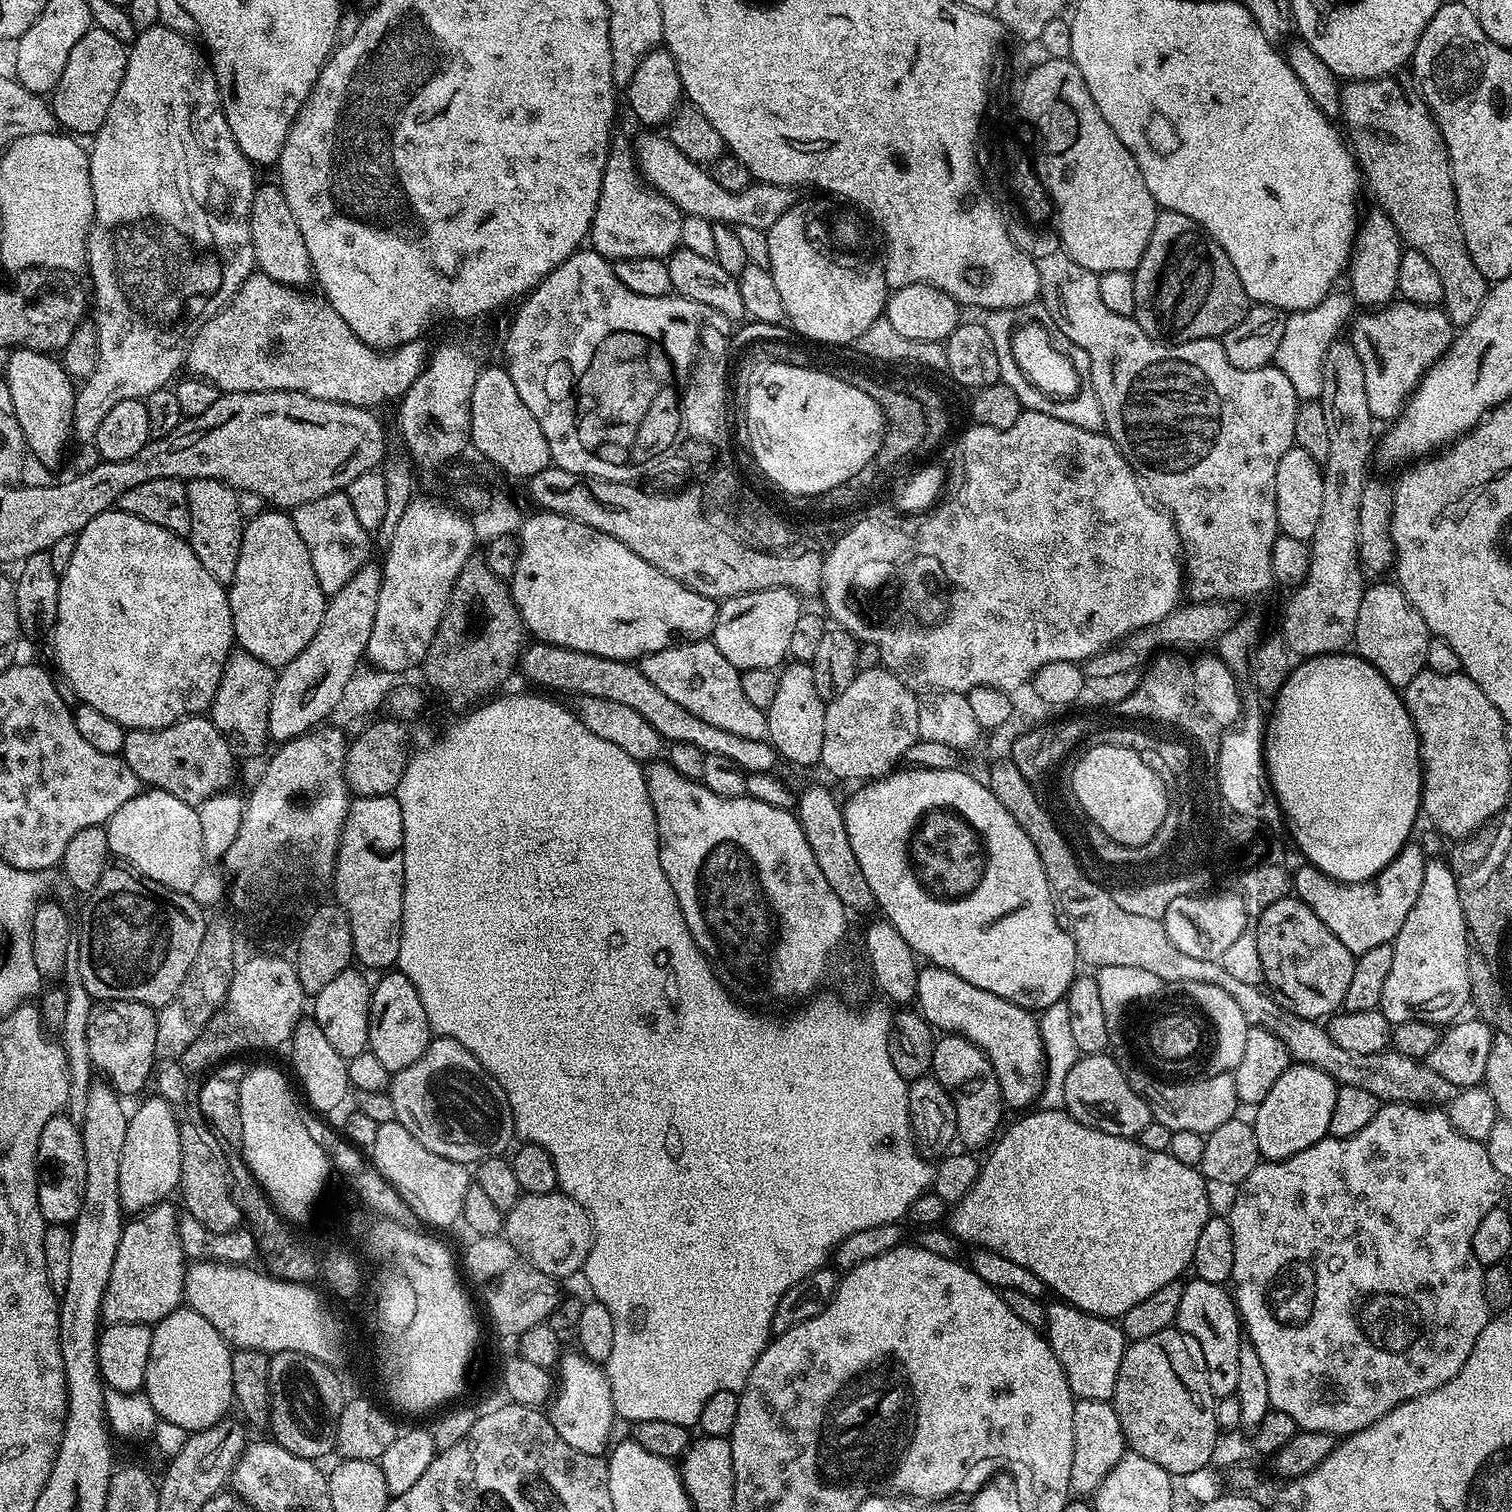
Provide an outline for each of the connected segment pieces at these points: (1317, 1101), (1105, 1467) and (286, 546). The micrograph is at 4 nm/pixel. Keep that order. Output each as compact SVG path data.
M1293 1063L1270 1086L1270 1094L1255 1105L1256 1117L1250 1123L1257 1138L1258 1150L1264 1160L1285 1160L1328 1136L1330 1114L1334 1114L1337 1081L1313 1064Z
M1076 1400L1074 1406L1074 1462L1070 1465L1070 1486L1077 1497L1095 1493L1116 1463L1124 1457L1126 1445L1122 1422L1115 1407L1106 1400Z
M266 510L261 516L251 517L245 523L238 566L227 594L235 643L243 651L254 654L254 658L266 662L273 670L284 668L298 658L306 646L310 646L310 638L314 638L314 634L318 634L318 626L322 626L326 597L322 586L318 586L318 574L314 574L310 550L306 550L306 542L302 542L302 534L298 534L296 523L287 511Z

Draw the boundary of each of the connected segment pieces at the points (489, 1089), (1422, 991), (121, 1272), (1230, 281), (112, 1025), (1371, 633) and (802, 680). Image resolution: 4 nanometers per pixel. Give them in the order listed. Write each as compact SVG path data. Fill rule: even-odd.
M436 1036L431 1040L426 1046L426 1054L422 1054L418 1062L393 1075L390 1095L394 1102L395 1120L406 1126L406 1130L410 1130L410 1134L426 1146L426 1150L434 1150L434 1154L442 1154L442 1158L475 1166L491 1156L504 1156L513 1147L516 1127L502 1086L498 1086L494 1077L480 1065L478 1058L474 1058L462 1042L454 1042L454 1038Z
M1432 859L1425 863L1418 902L1414 902L1410 914L1406 914L1406 922L1402 922L1402 930L1398 930L1392 949L1394 962L1390 965L1386 986L1382 986L1378 1010L1393 1026L1415 1020L1444 1026L1455 1021L1464 1007L1469 1007L1472 996L1470 974L1467 973L1468 923L1464 921L1462 902L1458 898L1458 876L1451 863L1443 864L1440 860Z
M161 1202L145 1208L125 1223L122 1238L118 1242L118 1254L114 1254L114 1270L110 1270L110 1282L104 1295L103 1319L108 1324L147 1324L155 1326L184 1300L184 1274L186 1257L178 1236L180 1216L172 1202Z
M1161 211L1154 222L1150 242L1138 262L1132 281L1134 282L1134 318L1138 326L1151 340L1185 344L1191 340L1223 338L1242 318L1246 318L1250 301L1226 250L1218 246L1200 225L1186 214Z
M102 1000L91 1006L84 1036L88 1039L88 1056L93 1066L117 1093L128 1097L142 1091L144 1083L153 1079L158 1059L155 1050L157 1013L150 1006L133 1000Z
M1376 584L1365 587L1362 606L1358 606L1358 622L1354 637L1355 651L1375 666L1393 688L1402 690L1419 672L1426 668L1426 646L1430 633L1422 614L1406 598L1399 584Z
M792 662L780 672L778 695L774 697L774 702L770 702L766 713L767 739L783 759L785 756L792 764L820 764L825 707L826 701L818 694L818 686L814 686L811 663Z

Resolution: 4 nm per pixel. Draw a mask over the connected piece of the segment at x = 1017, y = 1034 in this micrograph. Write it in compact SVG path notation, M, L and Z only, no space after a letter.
M924 966L917 971L915 1003L933 1029L964 1036L984 1051L994 1066L994 1074L998 1074L1000 1093L1009 1109L1027 1109L1030 1106L1027 1104L1041 1097L1046 1075L1044 1043L1037 1017L1029 1009L1006 1002L1006 998L998 998L990 990L978 990L966 978L935 966Z

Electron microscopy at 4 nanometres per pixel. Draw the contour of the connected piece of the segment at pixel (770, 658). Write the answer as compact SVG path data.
M767 588L723 601L716 609L711 643L715 644L723 658L739 670L783 665L788 656L794 625L802 611L800 600L801 597L789 588Z

